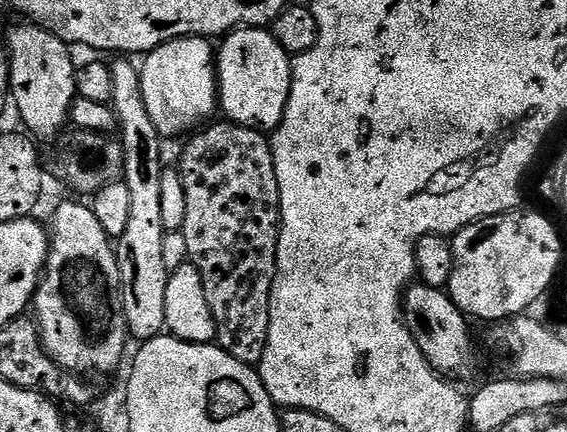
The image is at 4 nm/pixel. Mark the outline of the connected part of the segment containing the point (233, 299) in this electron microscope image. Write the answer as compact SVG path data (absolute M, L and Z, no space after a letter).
M230 121L222 122L204 126L198 133L192 134L183 147L183 156L177 164L185 185L182 233L188 260L201 273L205 297L209 300L209 309L213 309L218 347L237 357L237 361L258 365L263 360L269 337L271 283L276 276L275 258L281 230L279 186L268 136L252 127L241 127Z

